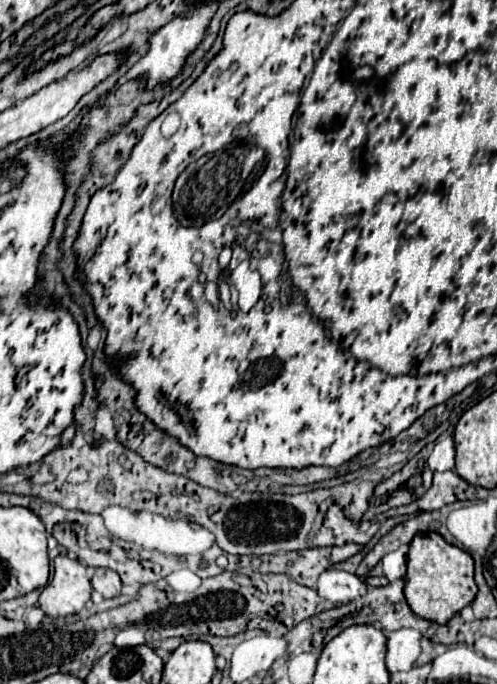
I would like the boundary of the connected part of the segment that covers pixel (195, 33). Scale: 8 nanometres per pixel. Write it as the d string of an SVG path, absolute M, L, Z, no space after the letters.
M209 2L209 4L197 6L197 10L191 14L191 18L175 18L173 22L169 22L167 26L163 26L163 28L151 38L151 48L149 48L149 52L147 52L133 68L129 68L129 72L119 80L119 84L127 82L129 78L137 78L137 76L145 74L145 76L147 76L147 88L153 88L157 82L167 82L167 80L171 80L175 74L179 74L185 56L203 40L205 28L207 28L211 16L215 14L215 10L217 10L217 2Z

